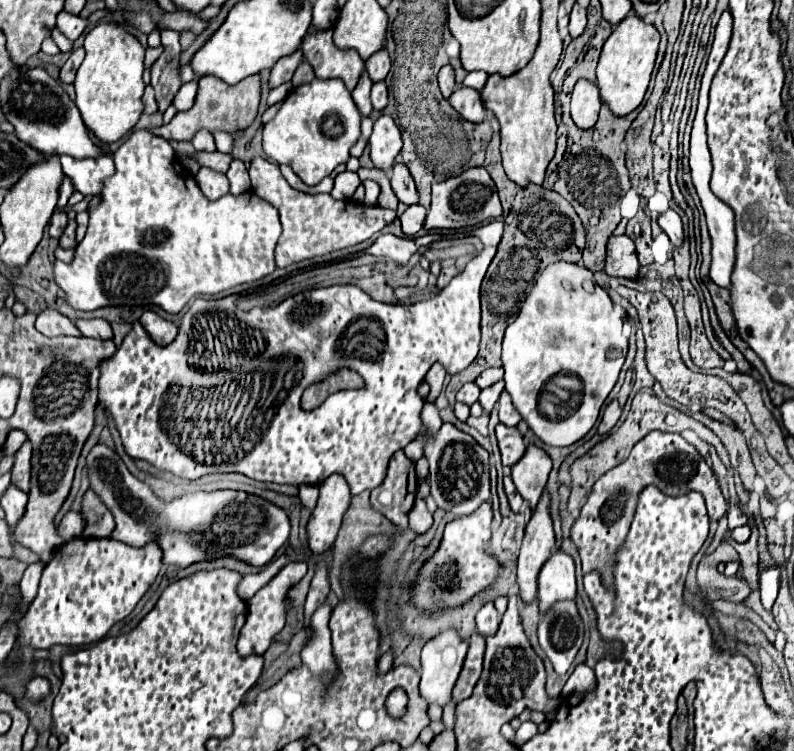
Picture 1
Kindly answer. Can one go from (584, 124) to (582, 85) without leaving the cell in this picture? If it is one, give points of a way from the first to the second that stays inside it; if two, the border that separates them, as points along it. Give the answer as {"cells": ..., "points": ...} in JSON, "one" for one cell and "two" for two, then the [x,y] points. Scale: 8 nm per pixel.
{"cells":"one","points":[[583,105]]}

